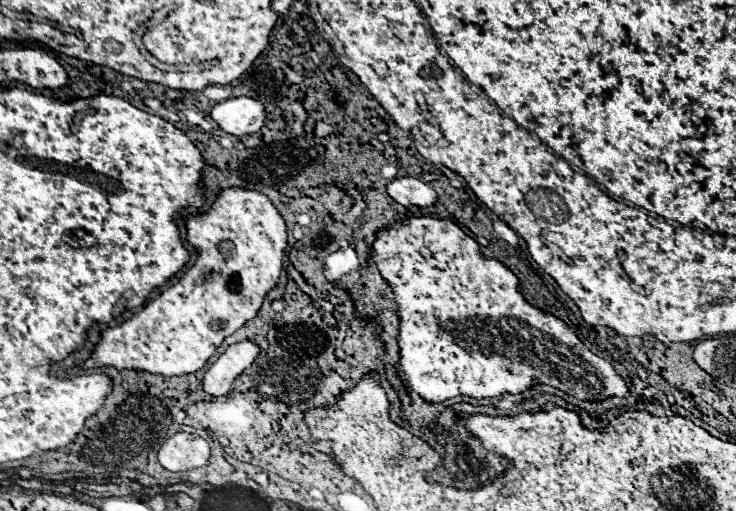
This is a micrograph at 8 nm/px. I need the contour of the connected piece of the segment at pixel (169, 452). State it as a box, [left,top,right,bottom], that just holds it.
[160,434,210,472]

